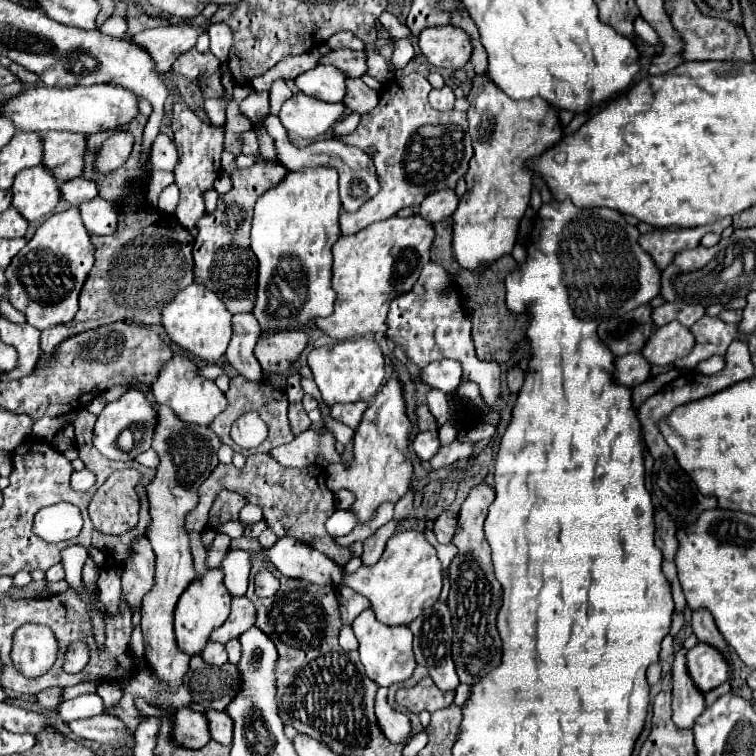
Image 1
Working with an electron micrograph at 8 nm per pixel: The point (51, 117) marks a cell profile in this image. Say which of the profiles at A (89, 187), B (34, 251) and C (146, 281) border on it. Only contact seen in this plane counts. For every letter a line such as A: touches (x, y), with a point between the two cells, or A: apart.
A: apart
B: apart
C: touches (102, 131)

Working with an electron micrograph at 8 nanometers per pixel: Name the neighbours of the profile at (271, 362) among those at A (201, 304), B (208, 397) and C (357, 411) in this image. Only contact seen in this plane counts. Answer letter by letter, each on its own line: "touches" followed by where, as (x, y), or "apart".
A: apart
B: apart
C: apart

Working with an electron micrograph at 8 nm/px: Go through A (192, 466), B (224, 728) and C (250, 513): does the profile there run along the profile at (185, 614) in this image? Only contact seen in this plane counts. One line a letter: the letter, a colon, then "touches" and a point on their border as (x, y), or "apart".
A: touches (173, 621)
B: apart
C: apart

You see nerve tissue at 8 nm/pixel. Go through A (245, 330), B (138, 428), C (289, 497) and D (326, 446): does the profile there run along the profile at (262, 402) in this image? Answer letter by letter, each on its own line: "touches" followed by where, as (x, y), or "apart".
A: touches (247, 378)
B: apart
C: touches (258, 452)
D: touches (282, 444)

